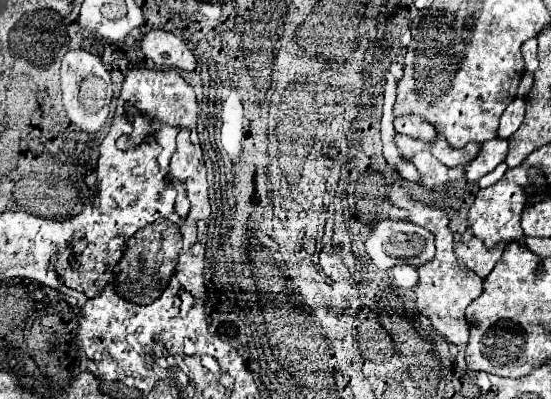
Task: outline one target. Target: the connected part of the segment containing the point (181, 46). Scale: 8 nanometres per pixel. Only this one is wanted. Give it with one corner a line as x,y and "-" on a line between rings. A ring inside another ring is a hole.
150,30
144,34
140,42
142,54
148,62
154,64
154,68
168,70
186,70
192,72
196,68
196,58
190,52
190,48
184,44
180,36
174,36
164,30

